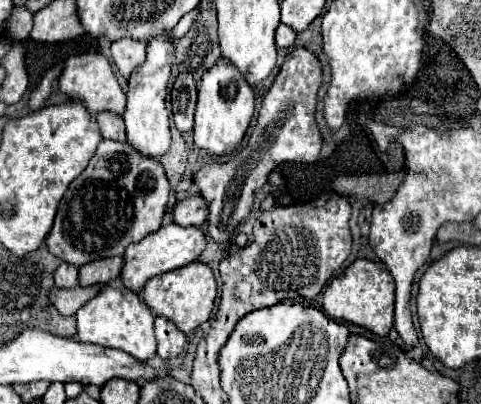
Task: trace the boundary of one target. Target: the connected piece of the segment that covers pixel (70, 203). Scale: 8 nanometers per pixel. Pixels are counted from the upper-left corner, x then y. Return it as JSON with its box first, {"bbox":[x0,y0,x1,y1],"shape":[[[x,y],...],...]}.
{"bbox":[46,142,170,266],"shape":[[[100,142],[88,168],[72,180],[60,200],[56,220],[46,236],[48,250],[74,266],[122,256],[126,246],[156,232],[166,212],[170,184],[164,168],[152,158],[144,158],[130,144]]]}

